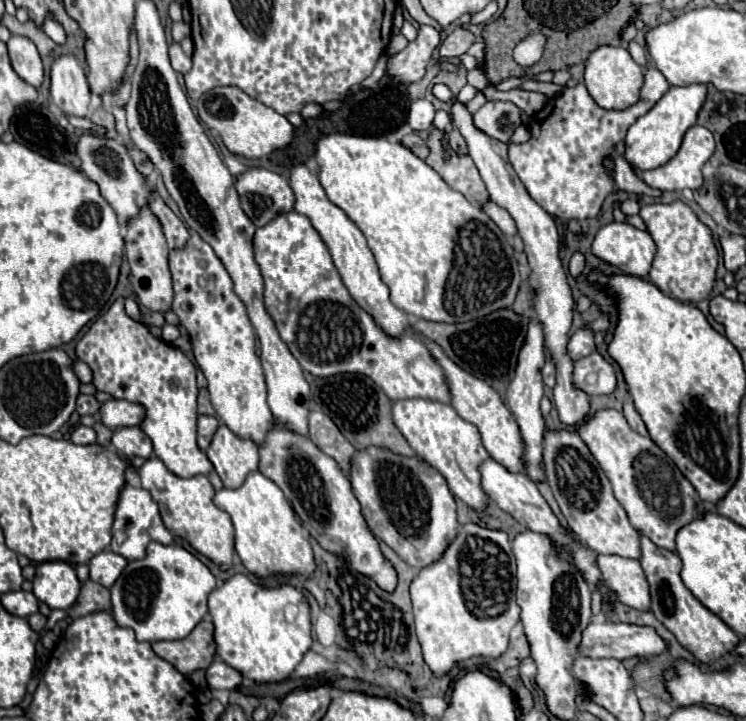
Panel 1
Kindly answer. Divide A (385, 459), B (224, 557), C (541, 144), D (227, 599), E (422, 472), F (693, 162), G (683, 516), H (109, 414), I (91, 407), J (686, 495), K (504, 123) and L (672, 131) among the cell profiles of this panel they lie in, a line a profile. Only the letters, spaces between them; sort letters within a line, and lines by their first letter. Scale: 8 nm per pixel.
A E
B
C
D
F
G J
H
I
K
L

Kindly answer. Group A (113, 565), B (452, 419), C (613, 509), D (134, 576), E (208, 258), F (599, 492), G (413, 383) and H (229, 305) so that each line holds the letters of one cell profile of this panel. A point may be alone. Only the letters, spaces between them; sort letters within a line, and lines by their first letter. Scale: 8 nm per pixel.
A
B
C F
D
E H
G

